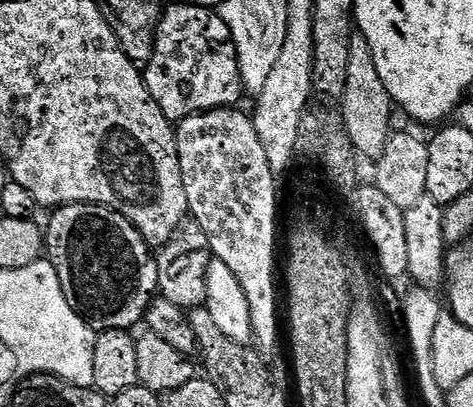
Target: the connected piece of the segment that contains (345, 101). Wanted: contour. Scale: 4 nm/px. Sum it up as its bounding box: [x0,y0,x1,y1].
[339,34,395,162]

